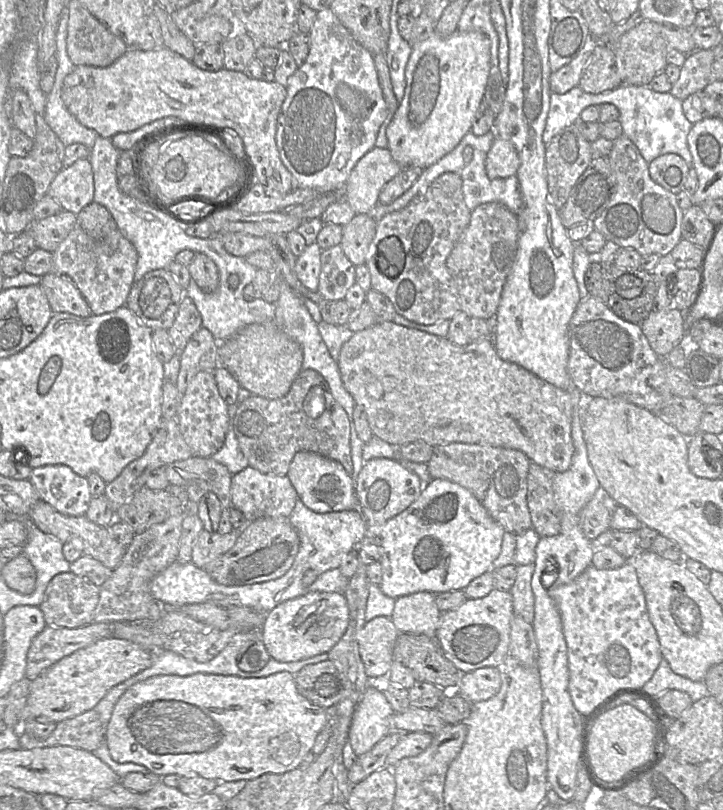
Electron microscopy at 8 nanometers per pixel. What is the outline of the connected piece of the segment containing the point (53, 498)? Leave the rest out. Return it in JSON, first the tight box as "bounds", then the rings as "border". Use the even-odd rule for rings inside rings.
{"bounds":[30,465,92,516],"border":[[[45,465],[32,469],[30,482],[34,486],[40,500],[48,503],[58,512],[68,516],[85,516],[92,495],[87,477],[76,474],[66,465]]]}

